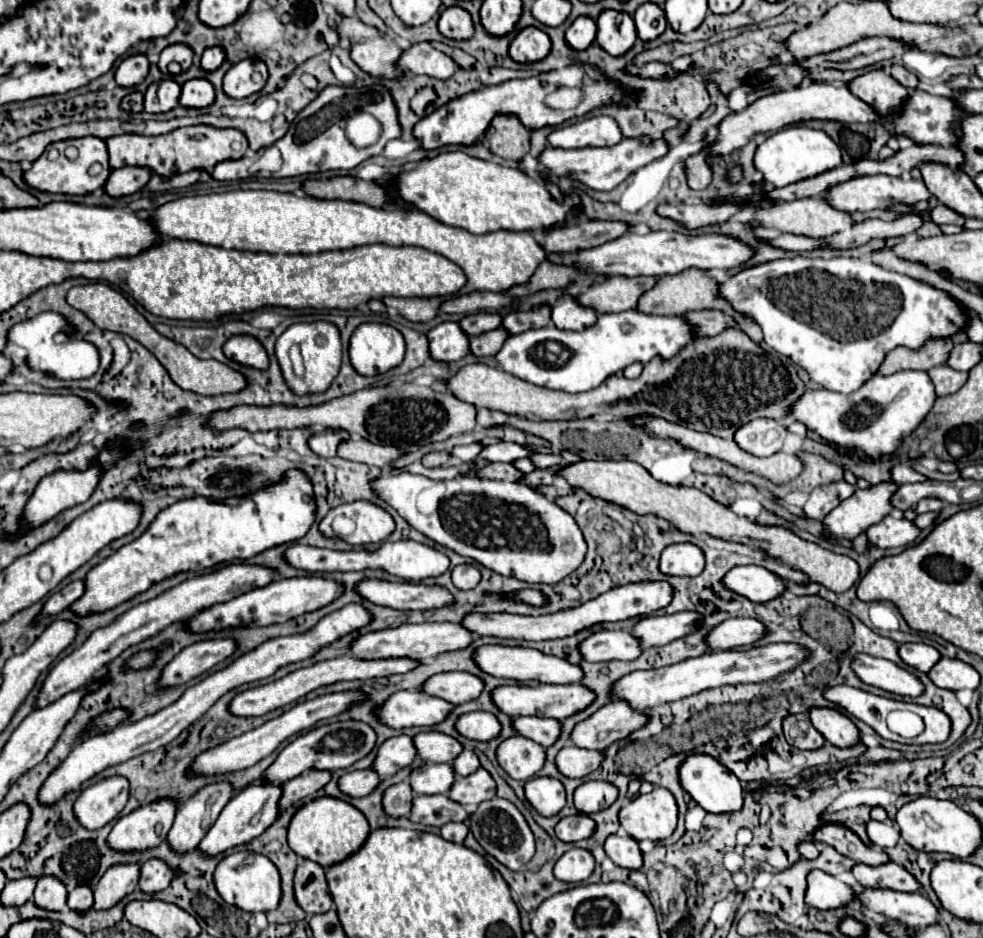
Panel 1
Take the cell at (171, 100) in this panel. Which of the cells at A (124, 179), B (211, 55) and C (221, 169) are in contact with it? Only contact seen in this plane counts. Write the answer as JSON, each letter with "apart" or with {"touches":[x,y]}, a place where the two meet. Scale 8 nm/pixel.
{"A":"apart","B":"apart","C":"apart"}

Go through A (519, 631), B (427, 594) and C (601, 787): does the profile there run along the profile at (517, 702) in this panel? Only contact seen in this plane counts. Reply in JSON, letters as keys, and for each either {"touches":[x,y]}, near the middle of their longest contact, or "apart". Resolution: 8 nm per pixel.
{"A":"apart","B":"apart","C":"apart"}

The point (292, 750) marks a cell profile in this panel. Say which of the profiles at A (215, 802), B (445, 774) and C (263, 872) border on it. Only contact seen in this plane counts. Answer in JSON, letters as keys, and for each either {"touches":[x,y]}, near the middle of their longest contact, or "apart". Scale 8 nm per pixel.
{"A":"apart","B":"apart","C":"apart"}

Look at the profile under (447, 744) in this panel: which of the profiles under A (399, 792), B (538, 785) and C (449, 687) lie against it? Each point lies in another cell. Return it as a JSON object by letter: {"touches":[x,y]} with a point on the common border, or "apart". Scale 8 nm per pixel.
{"A":"apart","B":"apart","C":"apart"}

